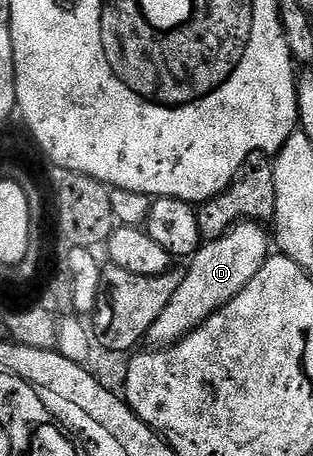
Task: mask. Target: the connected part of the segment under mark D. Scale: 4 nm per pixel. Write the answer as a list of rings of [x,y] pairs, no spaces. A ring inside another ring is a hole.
[[[243,221],[225,231],[219,239],[203,242],[189,260],[190,268],[185,268],[180,289],[172,293],[168,309],[164,309],[156,325],[152,325],[148,336],[149,342],[154,342],[151,344],[177,343],[188,332],[195,331],[205,319],[212,317],[228,301],[232,301],[232,297],[236,297],[236,293],[240,293],[240,289],[244,289],[244,285],[248,285],[248,281],[256,277],[256,273],[260,273],[264,261],[272,254],[271,232],[262,227],[265,226],[258,221]]]

